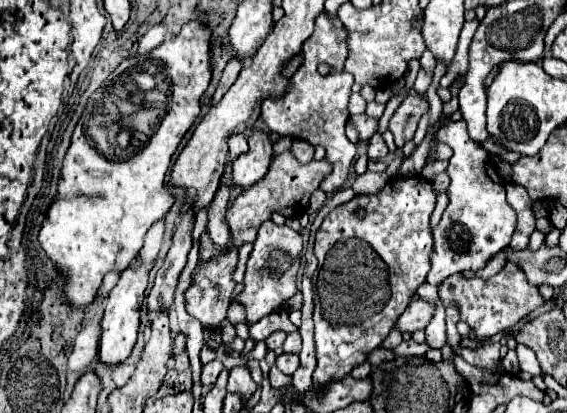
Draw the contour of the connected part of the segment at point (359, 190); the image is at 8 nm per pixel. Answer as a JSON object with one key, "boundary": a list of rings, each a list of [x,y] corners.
{"boundary":[[[364,172],[354,180],[352,190],[356,194],[376,194],[388,184],[388,180],[390,176],[386,172]]]}

